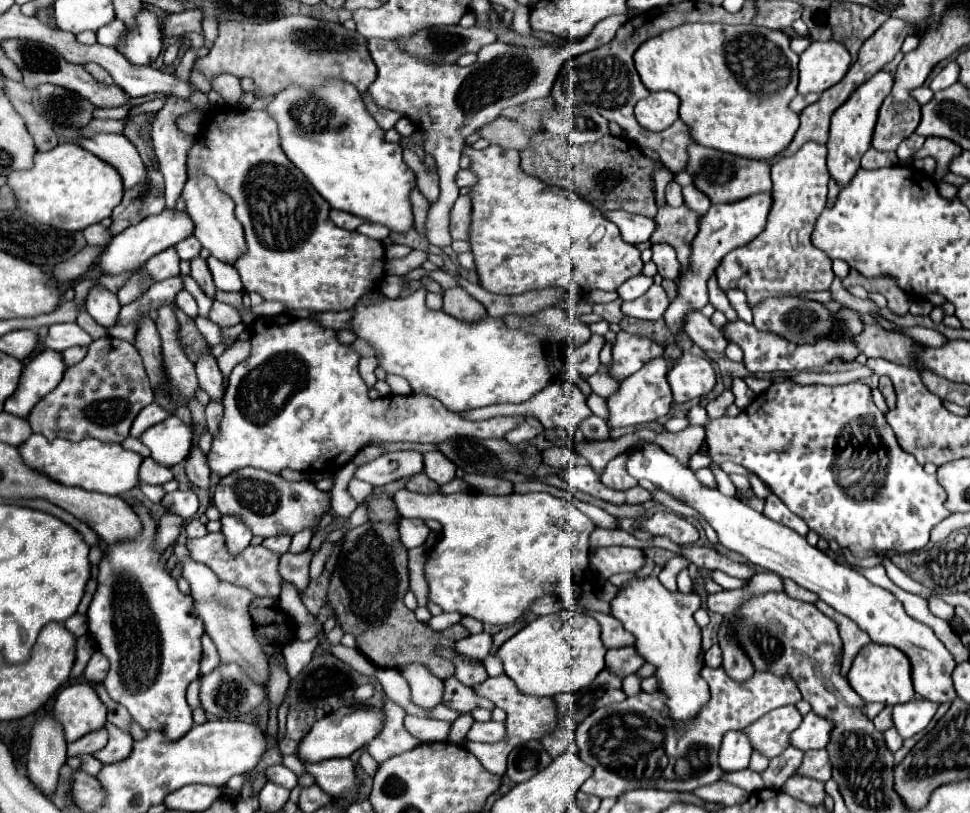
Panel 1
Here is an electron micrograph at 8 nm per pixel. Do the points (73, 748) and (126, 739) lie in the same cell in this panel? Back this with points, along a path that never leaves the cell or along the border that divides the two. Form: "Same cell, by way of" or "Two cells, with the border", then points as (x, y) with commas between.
Two cells, with the border (93, 754), (96, 753), (96, 751), (103, 749), (106, 746), (106, 743), (108, 743), (109, 733), (105, 727)

